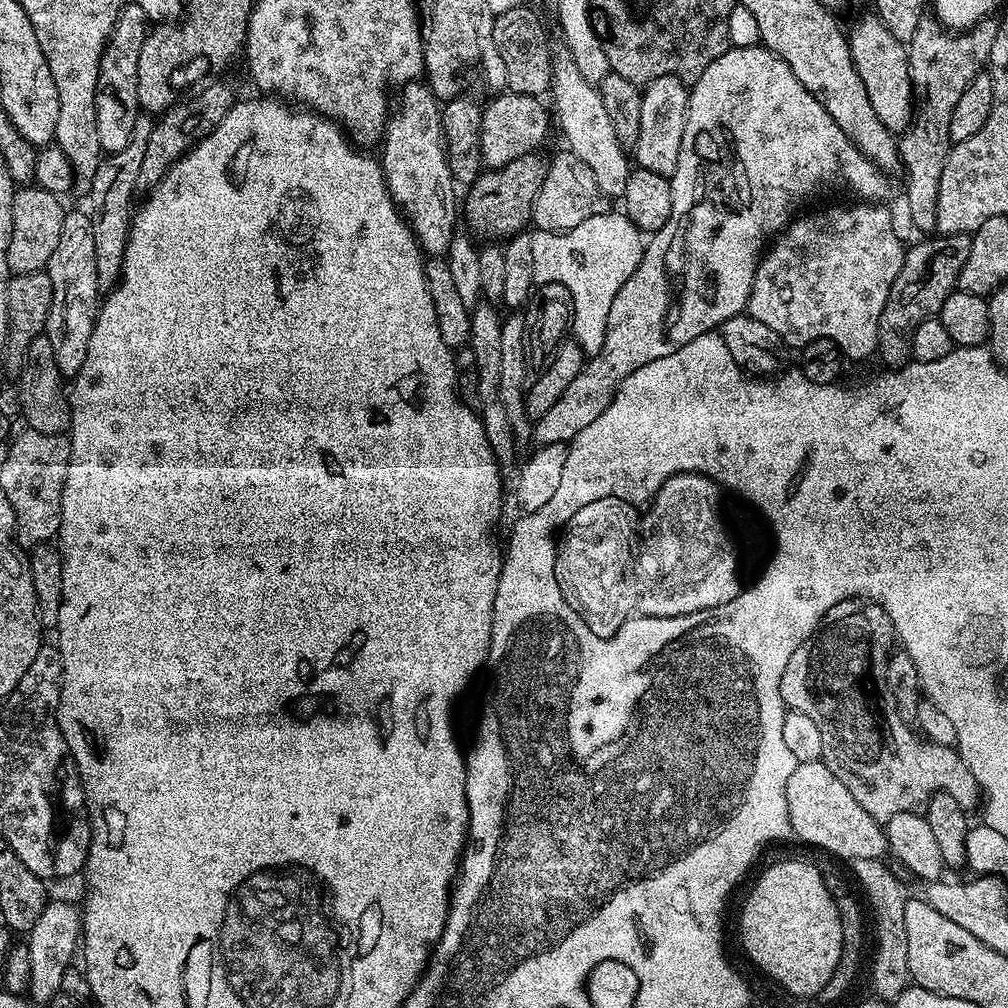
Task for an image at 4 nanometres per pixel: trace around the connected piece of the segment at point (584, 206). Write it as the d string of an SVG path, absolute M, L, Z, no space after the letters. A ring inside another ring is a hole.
M563 150L556 157L551 157L546 178L542 182L540 192L534 198L531 223L541 232L564 232L567 228L578 226L578 222L586 222L586 218L609 211L610 200L598 190L598 182L594 182L594 174L582 158L578 158L571 150Z

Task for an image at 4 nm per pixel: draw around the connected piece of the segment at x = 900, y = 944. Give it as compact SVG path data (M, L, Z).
M856 859L851 861L850 868L866 892L868 902L874 912L876 946L870 966L870 986L873 990L871 993L879 999L891 1002L901 995L910 980L905 918L907 897L897 876L885 864L883 859Z

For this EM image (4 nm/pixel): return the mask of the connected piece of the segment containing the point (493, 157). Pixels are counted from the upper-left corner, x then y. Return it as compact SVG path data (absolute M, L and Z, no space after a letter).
M505 91L503 94L496 94L491 97L489 104L483 105L482 130L480 131L480 159L489 169L501 168L514 158L522 158L527 152L535 152L541 146L548 132L548 118L550 122L550 112L544 109L544 100L538 96L527 96L517 92Z

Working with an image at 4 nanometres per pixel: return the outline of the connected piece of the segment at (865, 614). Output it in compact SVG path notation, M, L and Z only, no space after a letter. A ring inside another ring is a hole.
M859 598L838 602L824 615L810 638L790 654L790 662L786 662L786 670L782 670L780 683L784 707L810 714L822 734L824 765L842 786L846 786L846 790L850 790L850 794L854 794L854 798L858 798L858 806L862 806L870 818L887 822L894 818L894 814L923 813L930 798L938 792L951 794L965 811L972 812L979 807L982 793L960 752L955 747L947 748L921 738L910 727L909 721L898 714L898 706L886 682L891 644L894 644L892 623L882 606Z

